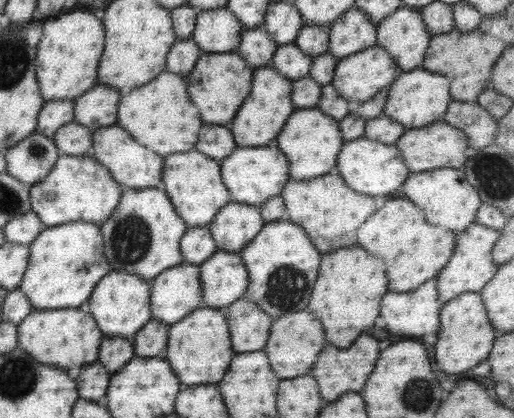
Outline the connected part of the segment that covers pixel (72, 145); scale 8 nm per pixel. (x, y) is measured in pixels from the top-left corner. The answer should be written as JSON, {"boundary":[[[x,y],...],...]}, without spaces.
{"boundary":[[[73,121],[59,127],[53,141],[61,156],[85,156],[91,154],[93,134],[84,125]]]}

